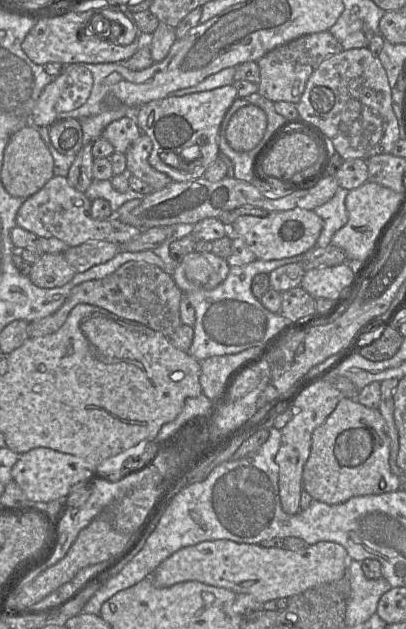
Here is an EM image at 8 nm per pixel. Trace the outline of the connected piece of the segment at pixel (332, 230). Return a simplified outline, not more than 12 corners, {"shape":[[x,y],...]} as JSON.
{"shape":[[339,186],[328,202],[314,209],[323,220],[316,247],[331,244],[347,223],[345,199]]}

